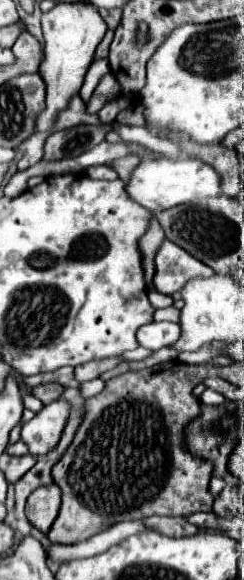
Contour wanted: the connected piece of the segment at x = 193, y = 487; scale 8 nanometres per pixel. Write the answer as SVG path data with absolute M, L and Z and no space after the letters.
M168 361L160 367L128 371L106 381L106 387L96 397L84 403L84 419L76 429L68 451L52 467L52 479L62 489L60 513L48 531L52 543L74 545L104 531L116 521L144 519L150 515L192 515L212 511L214 495L208 489L212 463L194 455L186 445L186 427L200 415L200 401L192 395L196 383L206 377L228 379L228 367L218 365L188 365Z

